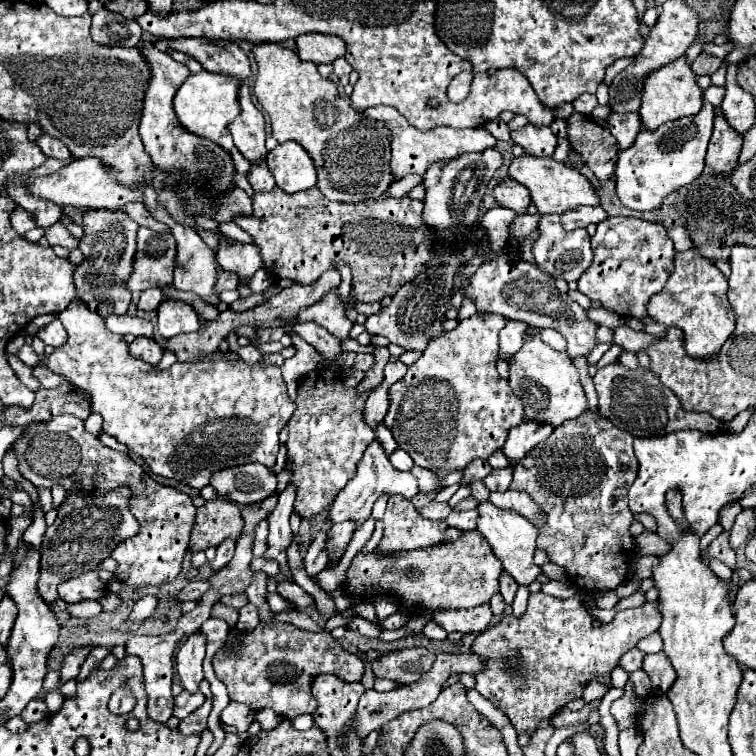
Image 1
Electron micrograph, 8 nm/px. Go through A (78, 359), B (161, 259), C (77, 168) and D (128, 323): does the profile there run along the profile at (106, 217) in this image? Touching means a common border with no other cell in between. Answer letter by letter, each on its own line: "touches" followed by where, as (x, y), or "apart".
A: touches (89, 308)
B: touches (131, 264)
C: touches (103, 208)
D: touches (115, 313)

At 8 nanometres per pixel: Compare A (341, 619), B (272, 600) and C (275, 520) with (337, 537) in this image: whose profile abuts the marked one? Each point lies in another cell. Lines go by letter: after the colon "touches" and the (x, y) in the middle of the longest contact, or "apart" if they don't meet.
A: apart
B: apart
C: apart

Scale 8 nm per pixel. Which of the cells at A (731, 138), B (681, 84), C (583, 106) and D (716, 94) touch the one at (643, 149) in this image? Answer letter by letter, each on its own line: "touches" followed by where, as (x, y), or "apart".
A: touches (710, 136)
B: touches (675, 119)
C: apart
D: touches (711, 104)

